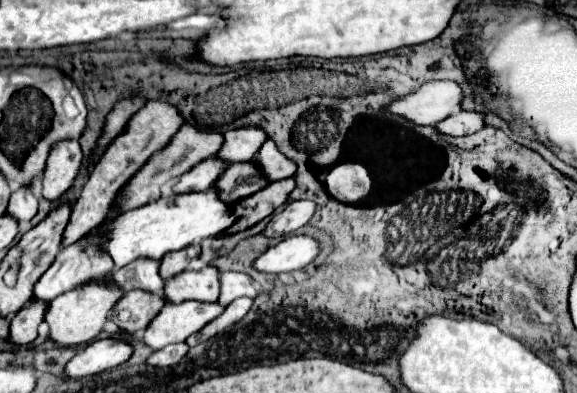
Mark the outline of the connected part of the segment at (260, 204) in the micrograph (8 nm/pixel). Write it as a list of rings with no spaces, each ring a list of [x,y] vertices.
[[[290,176],[282,182],[272,182],[268,184],[264,190],[244,198],[242,202],[234,204],[234,212],[240,216],[240,220],[228,228],[226,232],[240,232],[240,230],[246,230],[250,226],[254,226],[256,222],[260,222],[262,218],[270,216],[278,206],[286,204],[290,192],[294,190],[296,186],[296,178]]]

